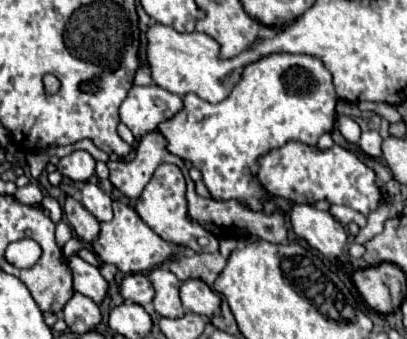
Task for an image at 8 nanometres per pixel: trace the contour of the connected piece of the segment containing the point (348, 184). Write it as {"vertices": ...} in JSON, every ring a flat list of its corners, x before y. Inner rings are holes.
{"vertices":[[290,140,284,148,272,148,268,156,260,156,258,166,258,180,264,190,290,202,316,204,318,200,326,200,330,204,350,206,362,214,368,214,384,202,380,188,374,184,374,172,360,162,356,154,336,144,328,150,320,150,316,146]]}

